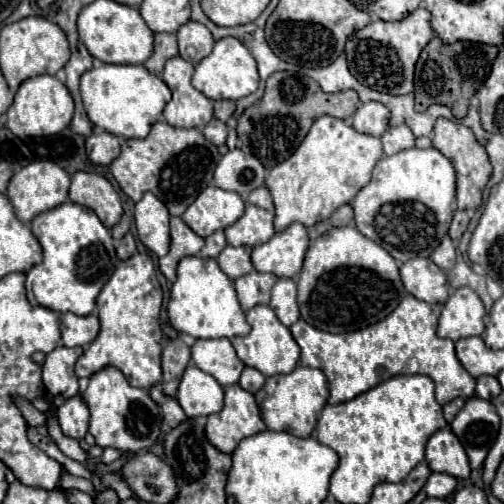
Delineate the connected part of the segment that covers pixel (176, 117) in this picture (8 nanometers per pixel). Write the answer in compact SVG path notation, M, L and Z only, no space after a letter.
M175 56L167 60L163 82L171 88L173 100L165 106L163 118L179 128L203 128L213 118L213 100L193 88L193 64Z

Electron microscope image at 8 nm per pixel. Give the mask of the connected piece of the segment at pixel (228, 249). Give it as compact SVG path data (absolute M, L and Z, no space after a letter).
M225 246L225 250L219 254L217 262L219 262L219 268L231 278L239 278L243 274L249 274L253 272L253 264L251 264L251 248L249 246Z

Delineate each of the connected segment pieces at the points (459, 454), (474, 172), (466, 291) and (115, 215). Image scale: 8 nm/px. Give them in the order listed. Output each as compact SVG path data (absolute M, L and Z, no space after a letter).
M449 426L437 430L429 438L425 460L433 472L445 472L455 478L467 478L471 472L467 454Z
M439 118L435 122L435 136L433 136L433 146L451 160L455 172L457 172L457 208L459 210L475 210L481 206L481 196L483 196L483 188L491 176L491 162L487 158L487 152L483 150L483 146L479 146L479 142L475 140L473 132L459 124L459 122L451 122L445 118Z
M459 288L449 296L441 310L437 336L455 342L467 336L481 336L485 330L483 318L485 308L481 298L471 288Z
M75 172L71 178L69 198L81 206L87 206L103 218L107 228L115 226L123 214L121 200L113 186L99 174L91 172Z

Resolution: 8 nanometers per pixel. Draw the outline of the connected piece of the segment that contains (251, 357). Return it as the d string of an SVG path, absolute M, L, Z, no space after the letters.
M255 306L247 312L247 322L251 324L251 332L243 338L233 340L233 348L245 366L259 370L263 376L289 374L299 362L299 346L293 340L289 328L285 328L275 312L269 306Z

